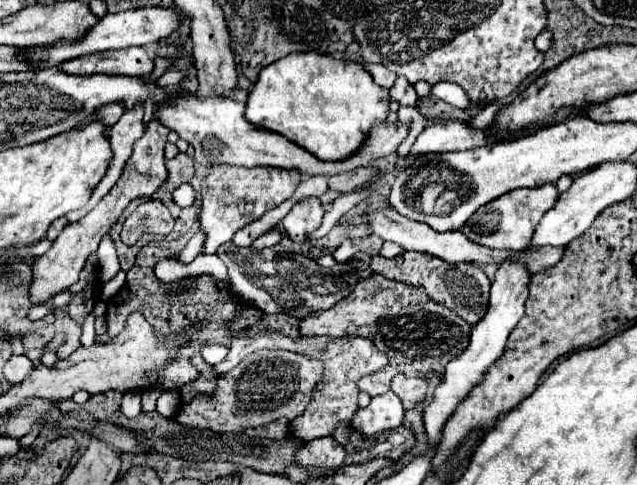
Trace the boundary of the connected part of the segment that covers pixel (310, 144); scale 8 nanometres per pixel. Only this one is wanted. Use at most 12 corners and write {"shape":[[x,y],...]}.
{"shape":[[320,52],[266,66],[246,120],[342,162],[390,92]]}

